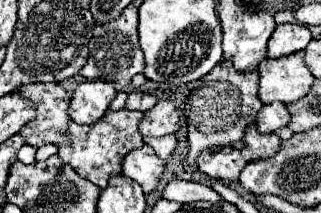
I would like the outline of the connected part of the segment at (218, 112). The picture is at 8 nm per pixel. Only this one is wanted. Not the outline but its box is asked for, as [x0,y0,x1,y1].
[184,61,262,169]

